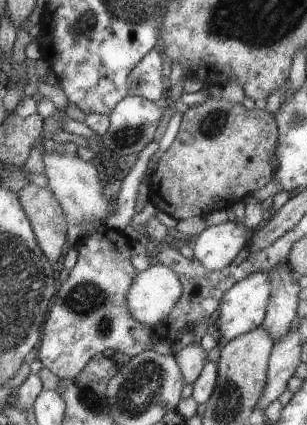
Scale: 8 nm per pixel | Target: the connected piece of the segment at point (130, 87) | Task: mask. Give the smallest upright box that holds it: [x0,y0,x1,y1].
[127,45,167,103]

